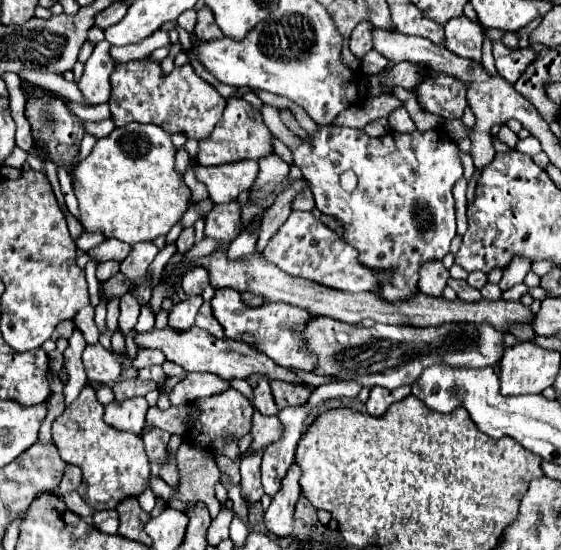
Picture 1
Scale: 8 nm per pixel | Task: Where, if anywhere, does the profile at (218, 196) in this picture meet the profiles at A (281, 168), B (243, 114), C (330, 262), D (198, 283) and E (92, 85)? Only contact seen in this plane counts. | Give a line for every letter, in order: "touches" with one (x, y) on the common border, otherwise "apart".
A: touches (256, 176)
B: touches (230, 162)
C: apart
D: apart
E: apart

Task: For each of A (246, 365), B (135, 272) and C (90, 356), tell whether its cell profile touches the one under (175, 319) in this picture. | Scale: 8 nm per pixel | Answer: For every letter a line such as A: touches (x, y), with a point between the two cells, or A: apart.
A: touches (181, 329)
B: apart
C: apart

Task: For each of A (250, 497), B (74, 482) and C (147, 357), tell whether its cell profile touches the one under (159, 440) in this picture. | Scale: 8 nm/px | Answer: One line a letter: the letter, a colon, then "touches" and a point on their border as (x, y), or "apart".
A: apart
B: apart
C: apart

